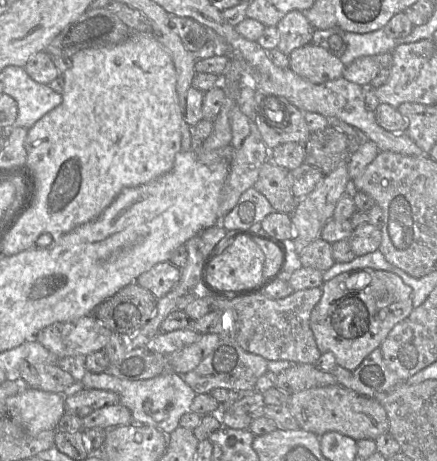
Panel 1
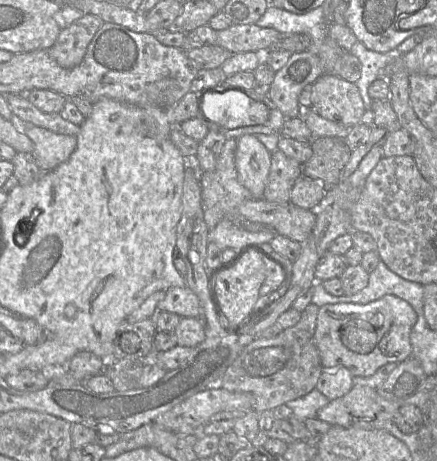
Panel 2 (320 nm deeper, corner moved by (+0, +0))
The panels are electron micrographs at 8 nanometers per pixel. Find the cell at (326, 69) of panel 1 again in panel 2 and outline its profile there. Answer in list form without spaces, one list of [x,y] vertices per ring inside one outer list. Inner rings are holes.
[[[328,73],[311,85],[311,102],[320,116],[350,128],[361,123],[366,111],[357,85]]]

